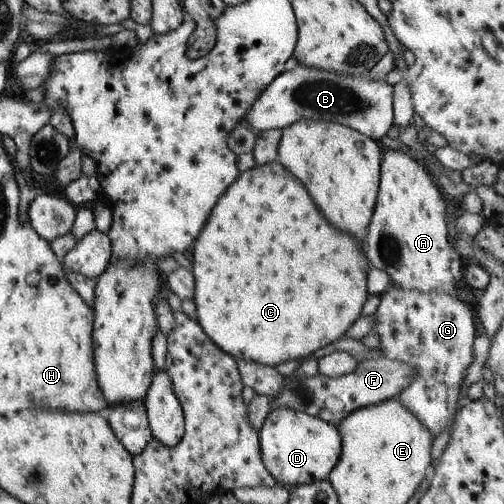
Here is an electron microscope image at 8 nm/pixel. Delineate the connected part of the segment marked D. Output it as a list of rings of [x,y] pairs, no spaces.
[[[271,407],[259,427],[258,443],[267,472],[288,488],[327,479],[341,448],[338,430],[332,424],[287,407]]]

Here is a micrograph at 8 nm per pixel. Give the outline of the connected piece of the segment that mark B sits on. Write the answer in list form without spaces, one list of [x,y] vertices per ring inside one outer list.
[[[297,63],[290,70],[284,70],[279,76],[276,76],[263,89],[263,92],[255,99],[255,102],[247,111],[244,117],[245,121],[249,122],[254,132],[269,129],[281,130],[291,123],[297,122],[299,119],[331,121],[332,123],[348,126],[372,138],[374,141],[379,142],[381,136],[384,136],[392,125],[393,76],[391,76],[391,79],[388,79],[388,75],[384,75],[381,78],[373,78],[368,72],[369,71],[365,71],[355,76],[344,75],[334,73],[333,71],[304,67]]]

